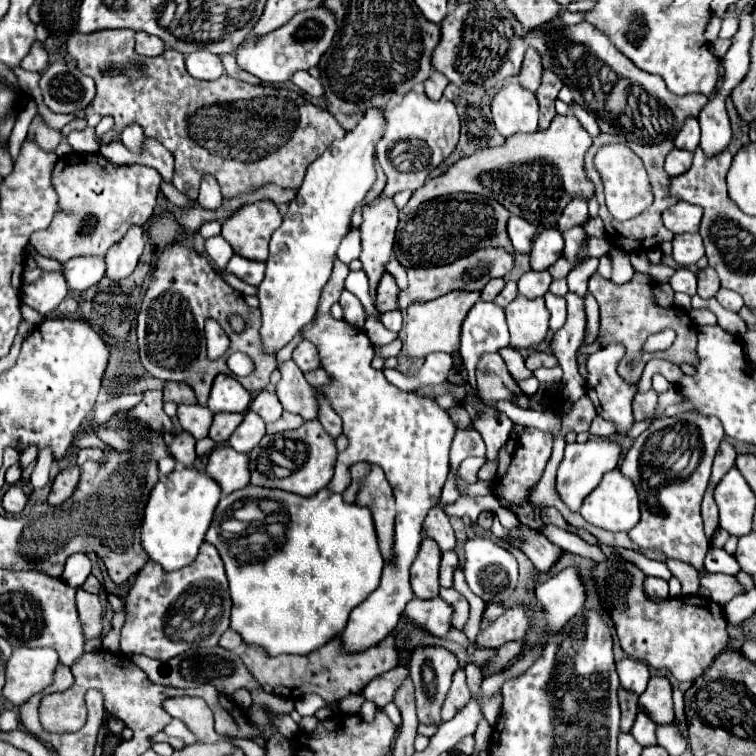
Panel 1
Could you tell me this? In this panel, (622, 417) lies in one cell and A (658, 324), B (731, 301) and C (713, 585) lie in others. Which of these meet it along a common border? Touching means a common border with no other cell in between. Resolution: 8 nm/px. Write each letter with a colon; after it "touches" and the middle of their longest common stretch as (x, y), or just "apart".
A: touches (619, 361)
B: apart
C: apart

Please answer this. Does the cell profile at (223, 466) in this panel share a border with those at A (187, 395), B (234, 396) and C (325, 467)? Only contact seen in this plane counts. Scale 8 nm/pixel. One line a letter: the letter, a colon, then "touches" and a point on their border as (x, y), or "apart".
A: apart
B: apart
C: touches (248, 467)

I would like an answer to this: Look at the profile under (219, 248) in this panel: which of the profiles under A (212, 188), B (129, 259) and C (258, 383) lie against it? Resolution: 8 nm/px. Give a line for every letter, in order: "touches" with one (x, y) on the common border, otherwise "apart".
A: apart
B: apart
C: touches (214, 265)

